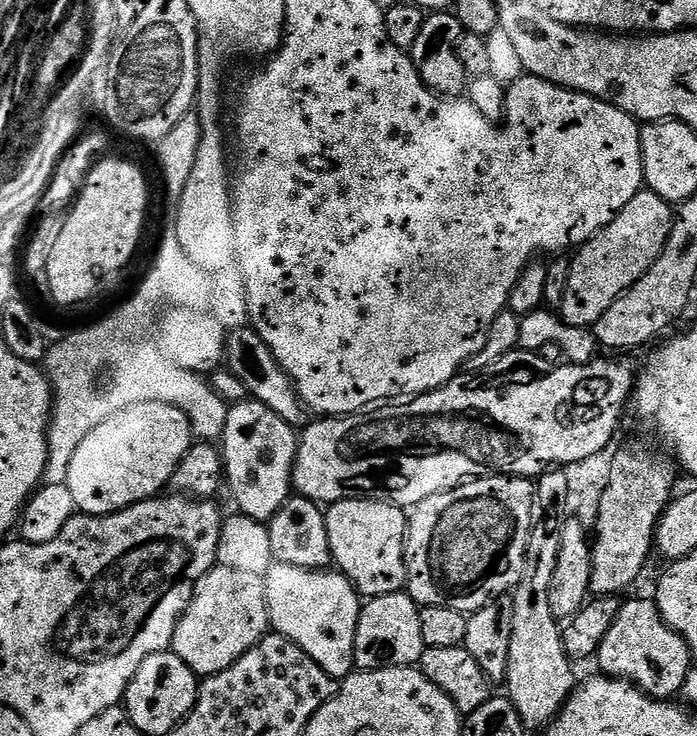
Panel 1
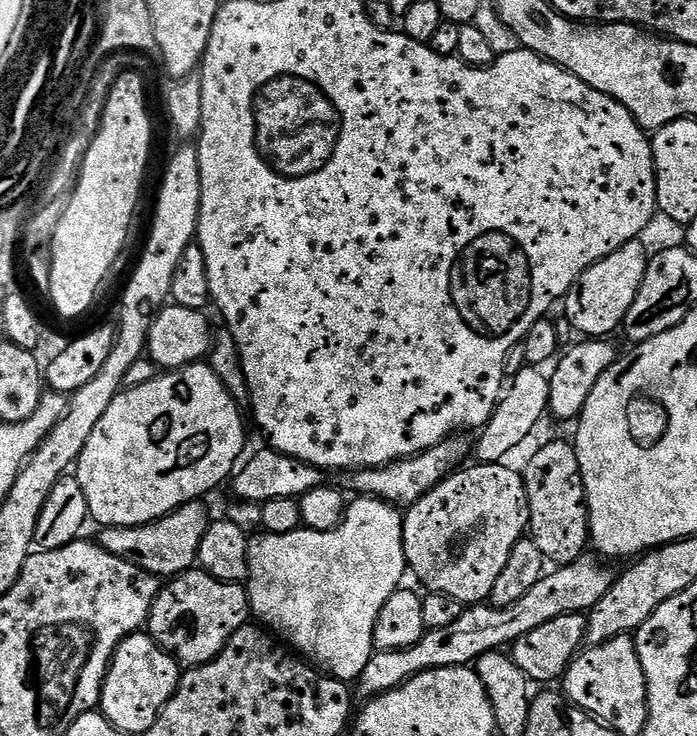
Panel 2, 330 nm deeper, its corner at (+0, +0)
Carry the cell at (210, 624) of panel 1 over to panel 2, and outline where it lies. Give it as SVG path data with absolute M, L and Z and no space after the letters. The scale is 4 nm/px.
M189 570L169 579L161 587L152 612L148 616L146 631L176 663L188 668L196 668L200 664L210 662L230 642L230 638L239 628L245 627L250 620L248 590L243 583L231 584L225 580L214 578L203 570Z

